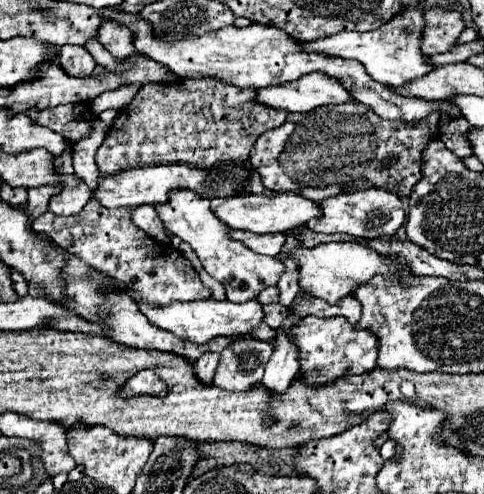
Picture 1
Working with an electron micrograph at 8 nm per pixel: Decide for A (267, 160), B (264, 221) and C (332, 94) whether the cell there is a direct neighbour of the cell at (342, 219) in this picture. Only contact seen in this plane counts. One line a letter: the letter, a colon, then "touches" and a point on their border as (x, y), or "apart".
A: touches (360, 190)
B: touches (315, 217)
C: apart

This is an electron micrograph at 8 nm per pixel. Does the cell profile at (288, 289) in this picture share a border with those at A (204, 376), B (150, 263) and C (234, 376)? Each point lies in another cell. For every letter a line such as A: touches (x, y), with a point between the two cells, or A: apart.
A: apart
B: apart
C: apart

